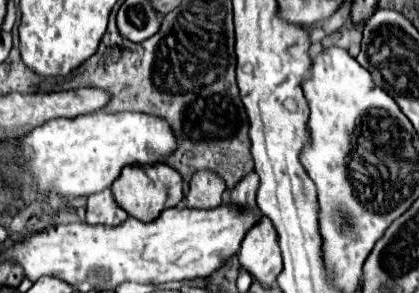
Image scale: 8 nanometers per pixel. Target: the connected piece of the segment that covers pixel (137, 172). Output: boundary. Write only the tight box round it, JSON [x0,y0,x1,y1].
[111,162,183,222]

